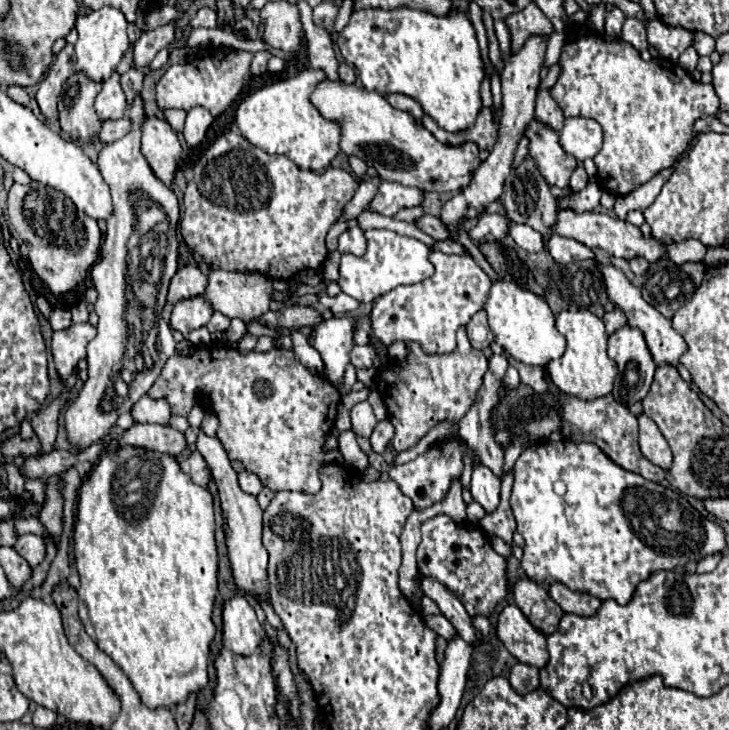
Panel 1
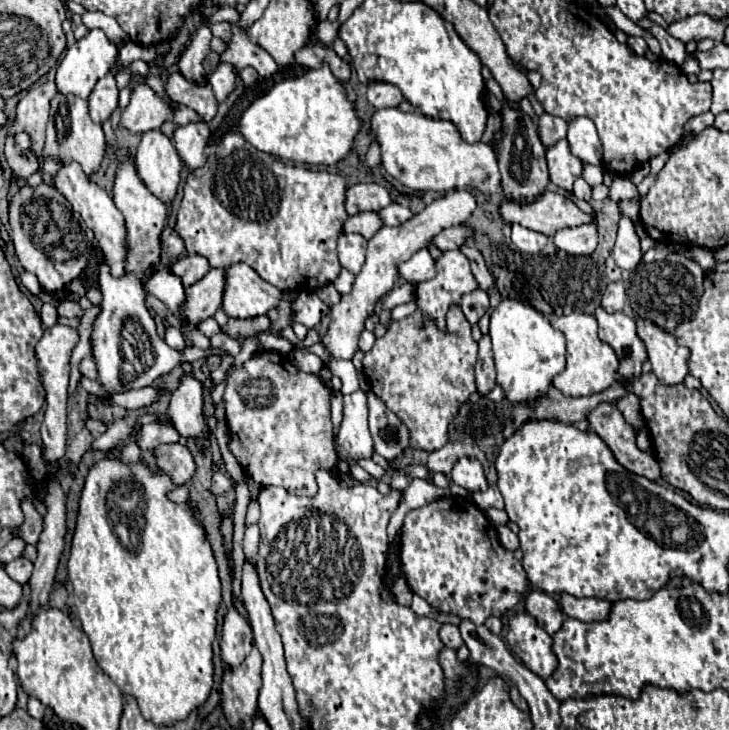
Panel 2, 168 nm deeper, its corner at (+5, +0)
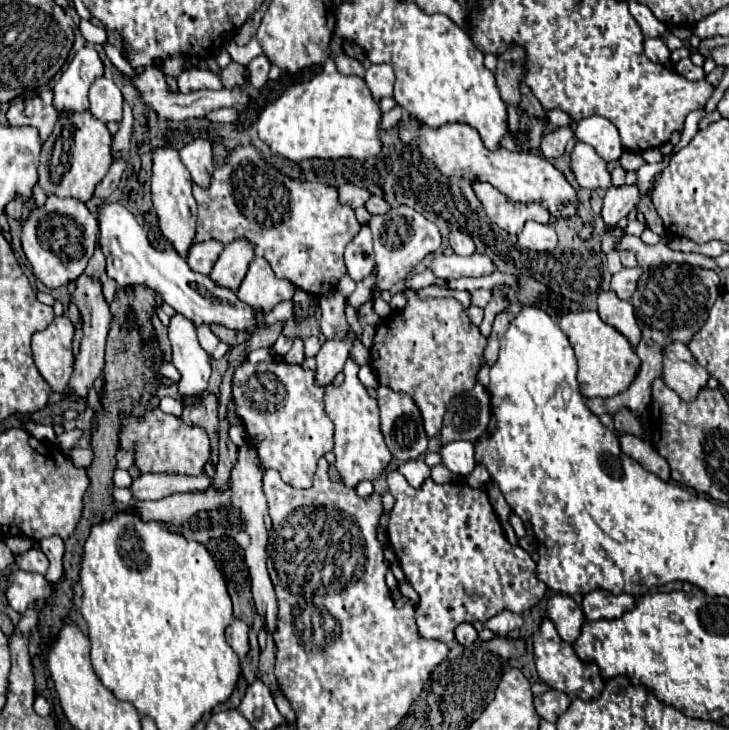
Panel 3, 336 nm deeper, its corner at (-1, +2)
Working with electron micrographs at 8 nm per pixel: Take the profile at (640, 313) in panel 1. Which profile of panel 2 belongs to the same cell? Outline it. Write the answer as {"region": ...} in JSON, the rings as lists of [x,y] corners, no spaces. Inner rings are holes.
{"region":[[[636,318],[636,324],[656,378],[666,386],[682,384],[688,374],[690,350],[680,348],[672,334],[658,330],[658,326],[650,326],[650,322],[642,322],[642,318]]]}

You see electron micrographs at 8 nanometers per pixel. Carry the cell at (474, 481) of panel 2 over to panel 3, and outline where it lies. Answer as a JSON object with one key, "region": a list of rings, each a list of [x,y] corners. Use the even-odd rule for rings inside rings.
{"region":[[[450,442],[440,448],[440,456],[444,466],[456,476],[472,474],[476,460],[472,452],[472,442]]]}

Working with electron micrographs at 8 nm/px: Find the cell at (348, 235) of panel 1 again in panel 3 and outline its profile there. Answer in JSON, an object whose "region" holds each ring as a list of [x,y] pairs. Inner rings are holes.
{"region":[[[362,226],[360,232],[352,238],[344,252],[344,262],[352,280],[366,278],[374,268],[374,248],[372,248],[372,232],[368,226]]]}

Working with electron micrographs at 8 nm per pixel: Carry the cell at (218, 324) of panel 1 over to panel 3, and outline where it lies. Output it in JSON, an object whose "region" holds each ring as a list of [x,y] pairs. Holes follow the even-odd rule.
{"region":[[[210,324],[198,326],[198,340],[200,340],[200,346],[202,346],[208,354],[212,354],[212,352],[216,350],[216,346],[220,344],[218,336],[210,330]]]}

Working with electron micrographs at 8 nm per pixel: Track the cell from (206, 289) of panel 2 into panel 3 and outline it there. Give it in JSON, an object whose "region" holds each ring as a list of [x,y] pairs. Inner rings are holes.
{"region":[[[234,240],[222,250],[210,276],[212,280],[216,280],[216,284],[224,284],[224,288],[232,288],[236,292],[246,276],[252,258],[254,258],[252,244],[248,240]]]}

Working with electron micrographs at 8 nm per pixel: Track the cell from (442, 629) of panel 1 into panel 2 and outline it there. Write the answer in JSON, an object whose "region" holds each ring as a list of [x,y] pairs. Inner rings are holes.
{"region":[[[442,624],[440,638],[442,638],[444,646],[454,648],[454,650],[464,644],[464,640],[462,640],[462,636],[460,636],[460,630],[458,630],[458,626],[454,626],[454,624]]]}

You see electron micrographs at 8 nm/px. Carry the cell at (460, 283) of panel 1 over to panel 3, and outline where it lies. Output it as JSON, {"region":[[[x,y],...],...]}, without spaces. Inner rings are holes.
{"region":[[[450,232],[448,238],[450,238],[450,246],[452,246],[454,254],[470,256],[474,252],[474,242],[472,242],[470,236],[466,236],[462,232]]]}

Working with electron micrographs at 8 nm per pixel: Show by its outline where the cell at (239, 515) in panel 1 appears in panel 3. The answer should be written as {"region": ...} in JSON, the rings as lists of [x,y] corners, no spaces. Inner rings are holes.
{"region":[[[180,314],[172,316],[170,320],[168,338],[172,342],[172,362],[180,372],[178,392],[182,396],[182,404],[198,406],[210,380],[208,354],[198,344],[194,324]]]}

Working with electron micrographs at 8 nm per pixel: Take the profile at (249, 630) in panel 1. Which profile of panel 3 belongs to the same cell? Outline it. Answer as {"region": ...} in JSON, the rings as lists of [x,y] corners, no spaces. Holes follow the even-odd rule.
{"region":[[[234,618],[232,624],[228,626],[226,640],[228,640],[228,646],[238,654],[238,658],[244,660],[248,650],[250,650],[248,648],[248,624],[240,618]]]}

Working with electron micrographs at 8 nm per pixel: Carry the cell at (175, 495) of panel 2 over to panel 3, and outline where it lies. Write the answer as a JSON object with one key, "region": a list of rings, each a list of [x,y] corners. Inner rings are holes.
{"region":[[[142,474],[132,482],[130,490],[136,500],[160,500],[164,496],[180,494],[180,492],[204,492],[208,484],[214,484],[214,480],[206,474],[200,476]]]}

